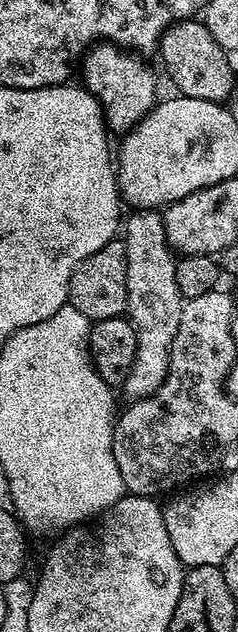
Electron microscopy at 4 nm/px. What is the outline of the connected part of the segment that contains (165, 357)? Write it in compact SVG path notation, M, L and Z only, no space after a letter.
M134 210L124 220L128 262L126 312L131 326L136 330L136 358L124 385L124 391L130 395L131 401L153 396L166 380L172 342L176 338L176 326L180 326L184 303L180 286L176 286L178 260L174 249L166 241L162 218L163 213L158 210Z

